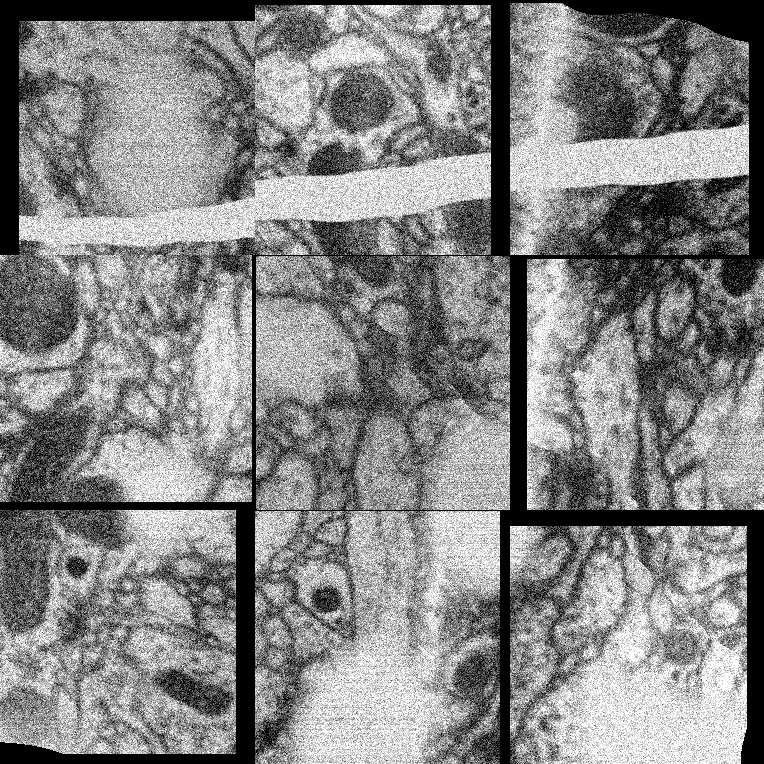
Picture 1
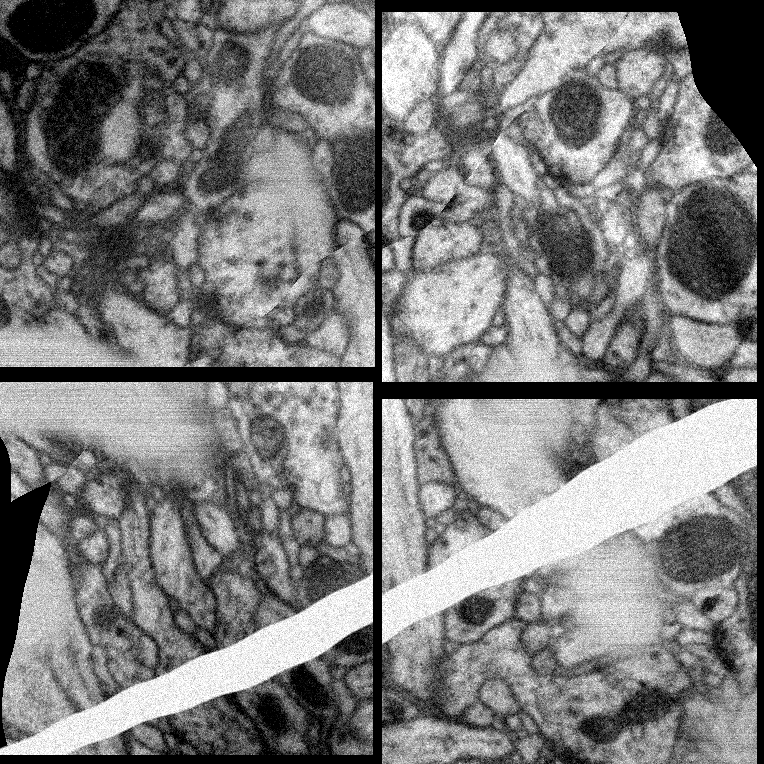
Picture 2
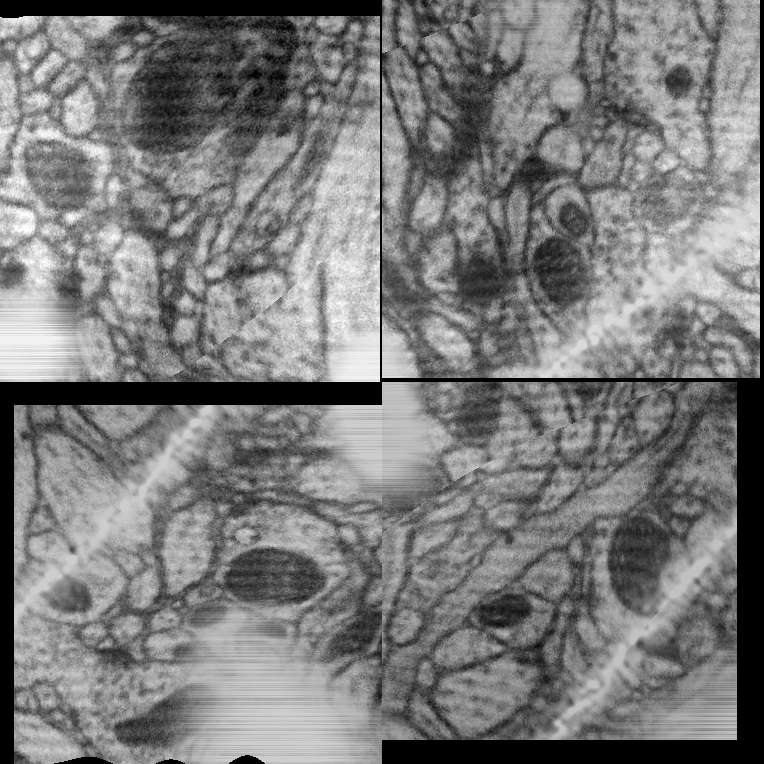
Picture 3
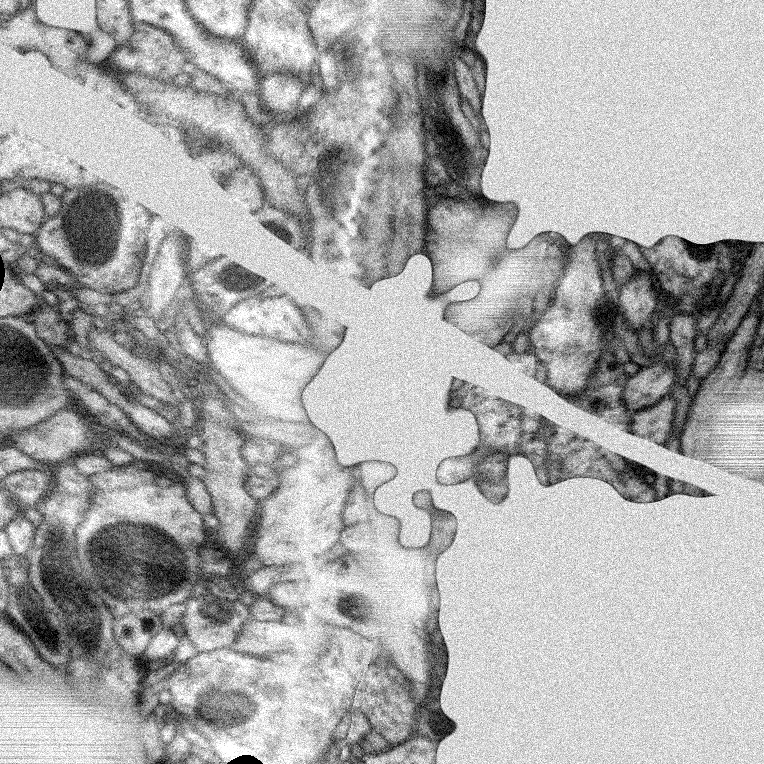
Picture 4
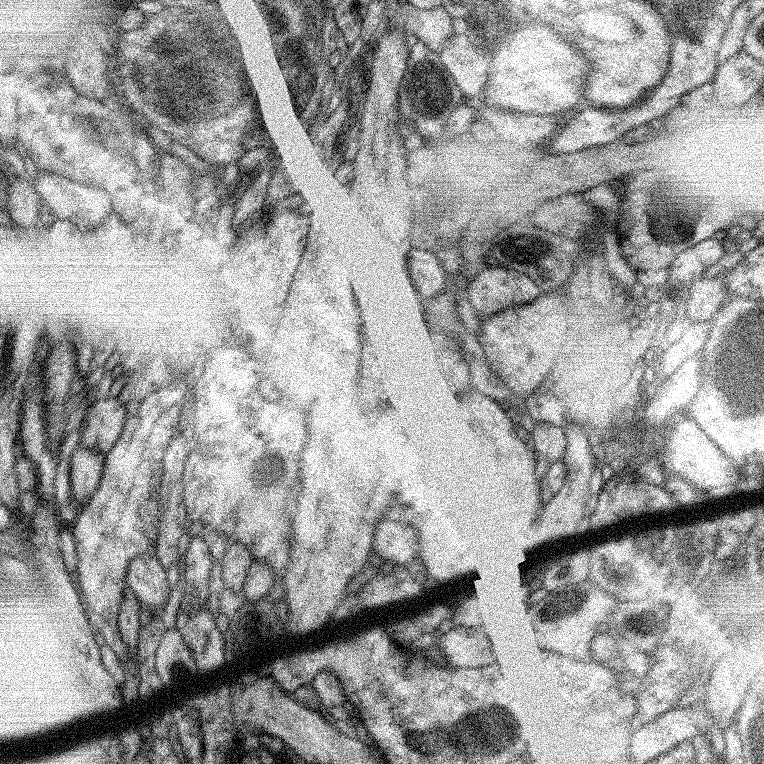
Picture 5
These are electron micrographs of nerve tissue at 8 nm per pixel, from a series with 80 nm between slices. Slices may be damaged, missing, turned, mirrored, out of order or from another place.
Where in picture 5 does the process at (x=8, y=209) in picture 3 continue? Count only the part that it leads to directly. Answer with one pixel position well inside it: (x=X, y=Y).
(x=84, y=206)

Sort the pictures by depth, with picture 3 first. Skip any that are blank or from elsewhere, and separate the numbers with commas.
3, 5, 4, 2, 1

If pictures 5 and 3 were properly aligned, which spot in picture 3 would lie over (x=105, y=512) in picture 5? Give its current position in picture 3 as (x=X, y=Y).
(x=527, y=74)

